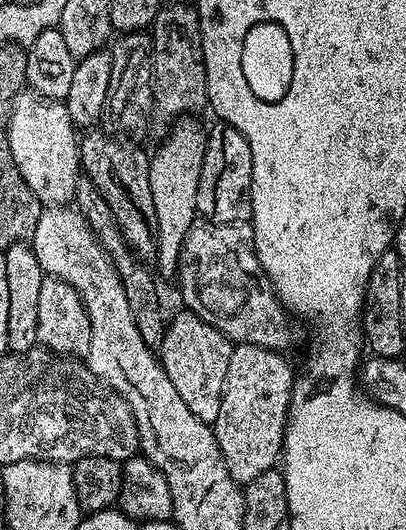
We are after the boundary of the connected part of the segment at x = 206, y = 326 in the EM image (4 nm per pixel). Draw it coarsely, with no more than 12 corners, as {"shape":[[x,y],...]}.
{"shape":[[193,311],[167,320],[158,358],[182,402],[213,424],[230,340]]}

